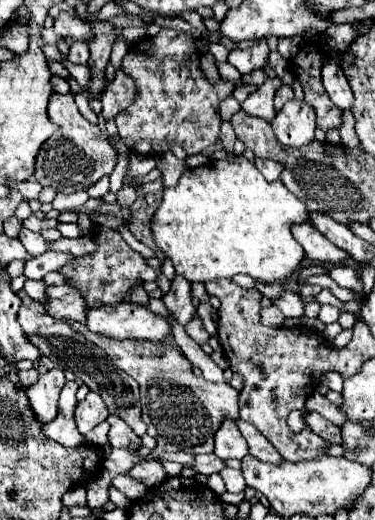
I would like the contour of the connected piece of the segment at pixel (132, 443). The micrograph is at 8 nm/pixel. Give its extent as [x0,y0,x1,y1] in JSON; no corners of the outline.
[108,417,142,453]

